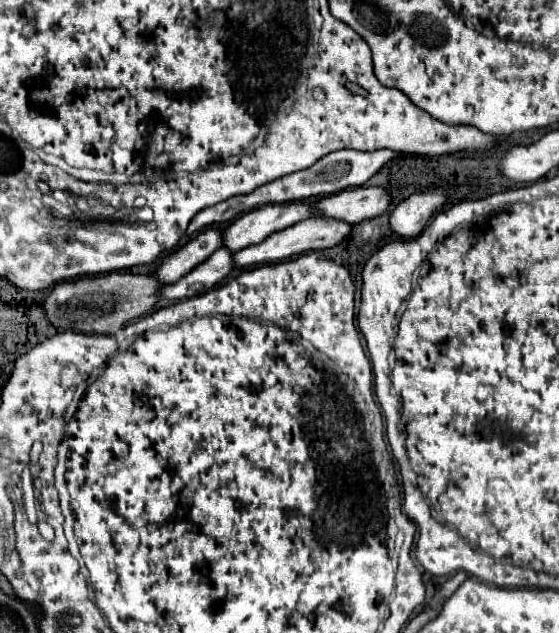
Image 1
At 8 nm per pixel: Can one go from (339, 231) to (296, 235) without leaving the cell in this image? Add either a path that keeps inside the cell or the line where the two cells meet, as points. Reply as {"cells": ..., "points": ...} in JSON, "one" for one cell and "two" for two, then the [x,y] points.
{"cells":"one","points":[[317,233]]}

